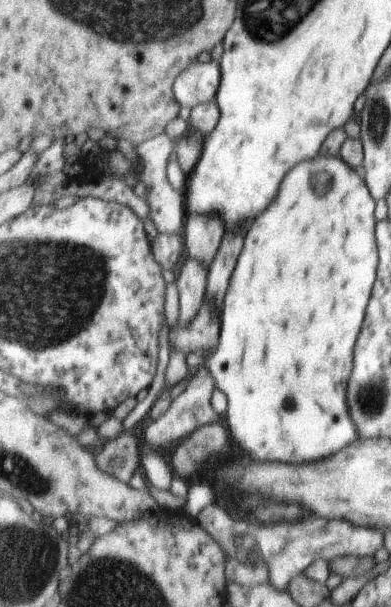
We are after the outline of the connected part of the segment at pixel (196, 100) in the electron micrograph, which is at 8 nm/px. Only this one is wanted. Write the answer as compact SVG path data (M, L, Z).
M210 60L206 63L196 61L190 64L184 72L178 76L176 83L174 84L173 90L177 100L184 107L192 109L200 104L208 103L216 99L218 90L221 87L221 65L216 63L214 60Z

